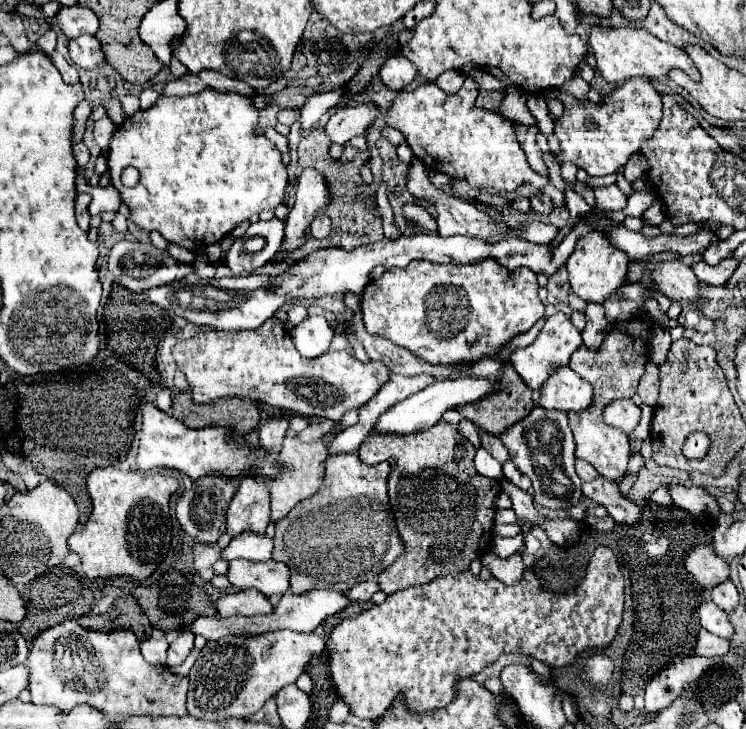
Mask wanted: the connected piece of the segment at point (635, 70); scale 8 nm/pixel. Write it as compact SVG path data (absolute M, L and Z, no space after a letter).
M592 28L590 44L592 44L594 56L598 62L598 72L602 74L602 78L606 82L618 84L632 76L660 78L676 68L686 72L694 82L700 82L700 72L696 70L694 62L690 60L690 56L684 50L654 38L652 34L648 34L642 28L616 28L616 30L614 28Z

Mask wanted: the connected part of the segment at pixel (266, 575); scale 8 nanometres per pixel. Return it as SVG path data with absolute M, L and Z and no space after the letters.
M232 560L228 568L228 580L234 588L256 588L266 596L282 596L290 586L290 568L284 562L250 562Z

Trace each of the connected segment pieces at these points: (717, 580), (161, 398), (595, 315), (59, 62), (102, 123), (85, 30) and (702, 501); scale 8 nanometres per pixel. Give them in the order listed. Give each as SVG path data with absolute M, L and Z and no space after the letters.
M696 546L686 558L686 570L706 590L726 582L730 576L728 560L720 558L718 554L712 554L710 546Z
M162 388L156 396L156 408L162 410L162 412L168 412L170 410L170 404L172 404L172 396L170 396L170 390L168 388Z
M588 304L586 306L586 328L582 332L582 338L584 338L584 346L588 346L590 350L598 350L600 344L604 342L604 336L608 336L608 320L606 320L606 314L604 314L604 308L600 304Z
M52 52L48 58L50 58L52 64L58 68L58 72L62 74L62 80L64 80L64 82L68 82L68 84L76 84L76 82L78 82L78 70L76 70L76 66L68 64L68 62L64 60L64 56L60 56L58 52Z
M100 118L100 120L96 120L96 124L94 124L94 138L96 138L96 142L98 142L98 146L102 148L102 152L104 152L104 156L106 156L106 152L108 152L108 144L110 144L110 138L112 138L112 134L114 134L114 130L116 130L116 126L110 122L110 118Z
M84 6L60 8L60 12L54 18L48 18L48 24L60 26L60 30L68 38L76 38L80 34L96 34L96 30L98 30L96 14Z
M678 484L678 486L670 486L670 492L672 492L672 498L674 498L674 504L688 510L688 512L696 512L696 514L708 512L708 514L714 514L714 516L720 514L720 506L718 506L716 496L712 496L704 488Z

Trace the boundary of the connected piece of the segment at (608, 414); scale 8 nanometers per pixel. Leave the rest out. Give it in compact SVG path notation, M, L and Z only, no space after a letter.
M616 400L604 408L604 422L630 434L640 422L640 408L632 400Z

